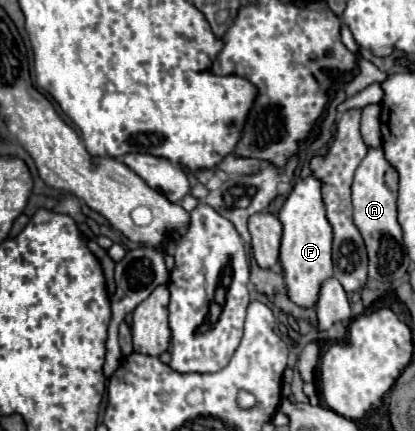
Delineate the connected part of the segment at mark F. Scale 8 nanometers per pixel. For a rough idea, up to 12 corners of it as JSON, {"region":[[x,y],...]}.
{"region":[[298,180],[278,218],[288,296],[316,308],[332,276],[320,182]]}

